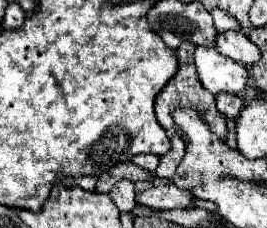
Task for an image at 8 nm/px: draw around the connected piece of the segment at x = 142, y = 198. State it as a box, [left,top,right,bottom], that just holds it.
[136,183,192,209]

